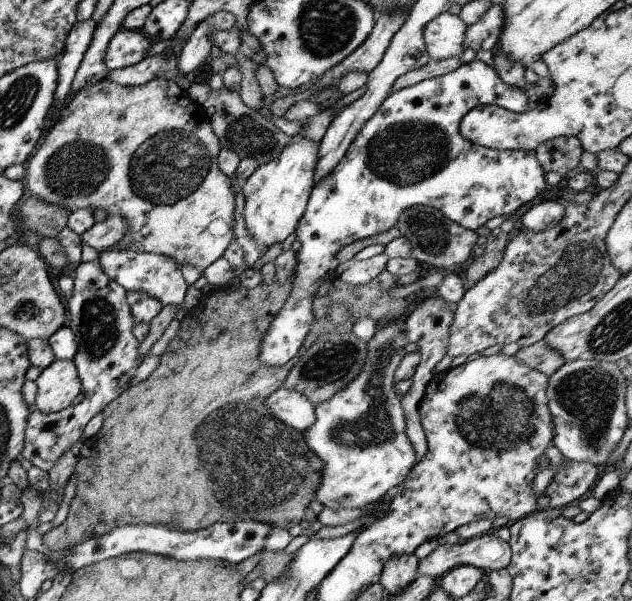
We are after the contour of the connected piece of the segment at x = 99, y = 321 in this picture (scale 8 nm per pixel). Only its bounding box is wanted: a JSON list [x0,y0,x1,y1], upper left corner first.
[20,260,140,470]

